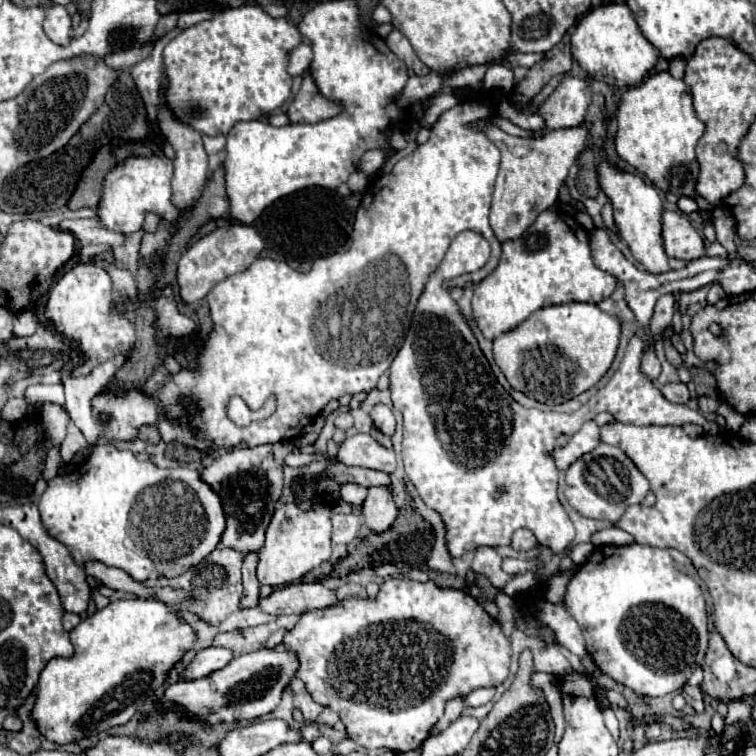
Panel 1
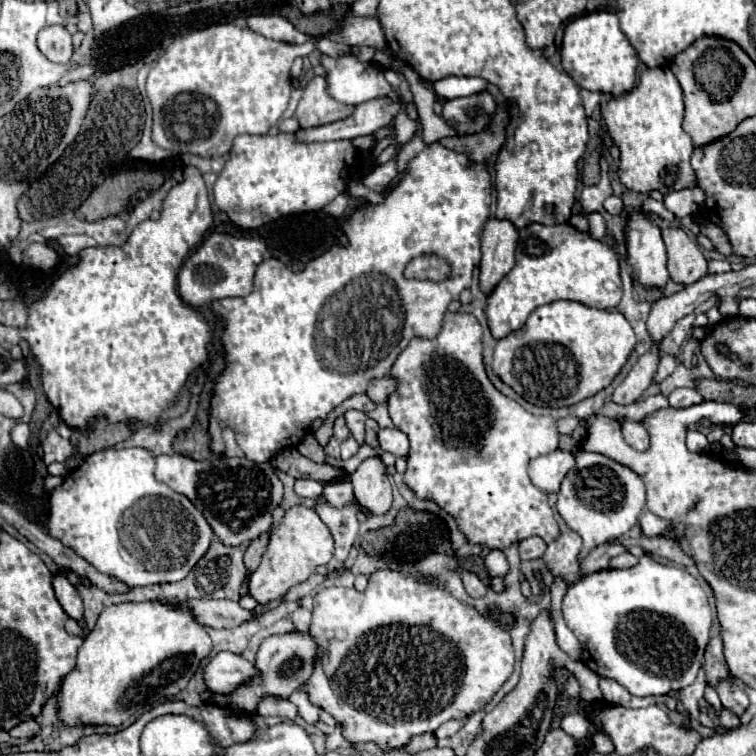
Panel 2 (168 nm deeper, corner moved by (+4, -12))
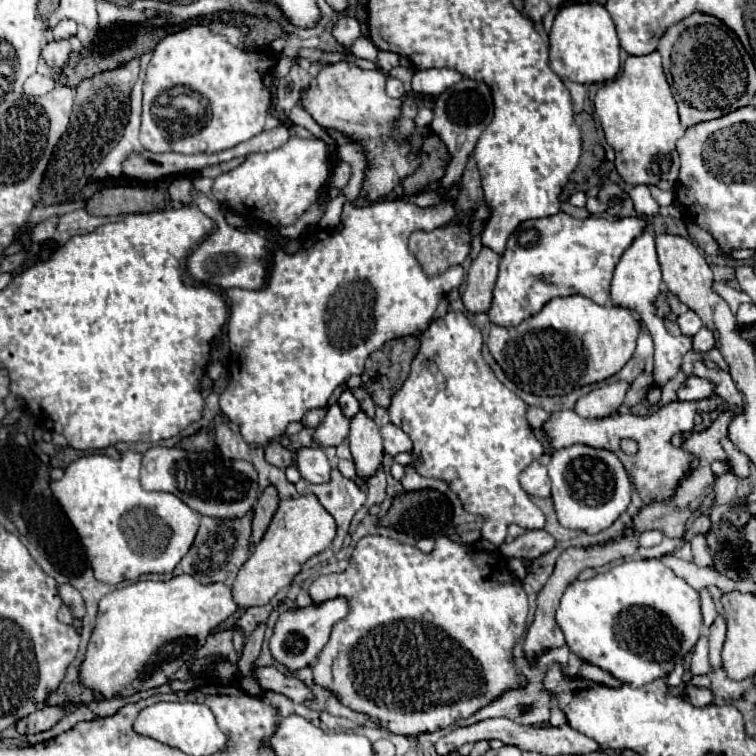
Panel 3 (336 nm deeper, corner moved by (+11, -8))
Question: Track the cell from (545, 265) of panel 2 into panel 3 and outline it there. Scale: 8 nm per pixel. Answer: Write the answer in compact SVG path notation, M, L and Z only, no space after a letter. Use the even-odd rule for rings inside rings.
M564 212L522 222L510 234L500 260L498 282L488 310L490 322L506 328L518 326L528 316L540 312L540 308L556 296L582 294L596 304L606 304L614 268L622 252L644 228L646 222L642 218L574 220Z

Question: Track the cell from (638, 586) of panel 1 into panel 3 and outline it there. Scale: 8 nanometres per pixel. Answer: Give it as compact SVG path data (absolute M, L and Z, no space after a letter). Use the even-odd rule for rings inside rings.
M658 558L632 560L612 566L608 572L596 574L590 580L574 580L556 610L556 622L566 636L568 648L584 662L590 662L624 684L640 688L652 680L666 678L674 666L690 654L700 638L702 612L700 594L686 580L678 578Z

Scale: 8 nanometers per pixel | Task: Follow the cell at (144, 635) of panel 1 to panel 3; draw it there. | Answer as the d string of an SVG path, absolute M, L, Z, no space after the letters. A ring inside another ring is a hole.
M176 576L168 582L152 582L138 580L130 586L112 590L98 604L98 618L94 632L90 636L78 680L84 688L92 690L94 696L102 696L104 700L134 696L144 690L152 690L168 684L174 674L186 664L192 662L198 648L204 646L206 636L218 624L222 624L230 614L238 610L238 604L232 598L232 590L224 584L208 584L202 586L192 576Z

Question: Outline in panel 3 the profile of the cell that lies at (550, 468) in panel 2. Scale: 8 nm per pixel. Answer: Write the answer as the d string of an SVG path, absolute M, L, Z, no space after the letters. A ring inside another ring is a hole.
M544 454L520 472L520 484L530 496L538 496L538 498L550 496L550 478L546 478L548 462L550 462L550 454Z

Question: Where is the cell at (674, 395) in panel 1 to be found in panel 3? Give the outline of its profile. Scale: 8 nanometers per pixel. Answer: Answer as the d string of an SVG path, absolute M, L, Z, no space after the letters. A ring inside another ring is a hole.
M690 376L678 390L680 400L702 400L708 396L714 396L714 384L696 376Z

